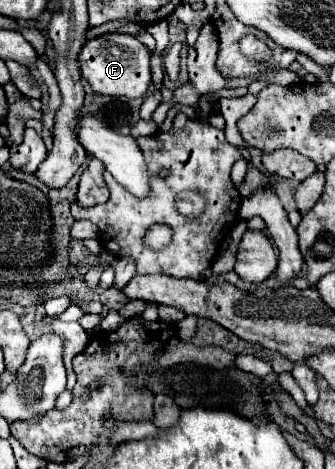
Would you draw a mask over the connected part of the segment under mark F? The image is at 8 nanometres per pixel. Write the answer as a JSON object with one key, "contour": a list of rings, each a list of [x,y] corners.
{"contour":[[[108,33],[106,37],[96,37],[86,41],[78,55],[80,71],[84,79],[96,93],[112,97],[144,97],[150,83],[150,53],[148,49],[132,35]]]}

